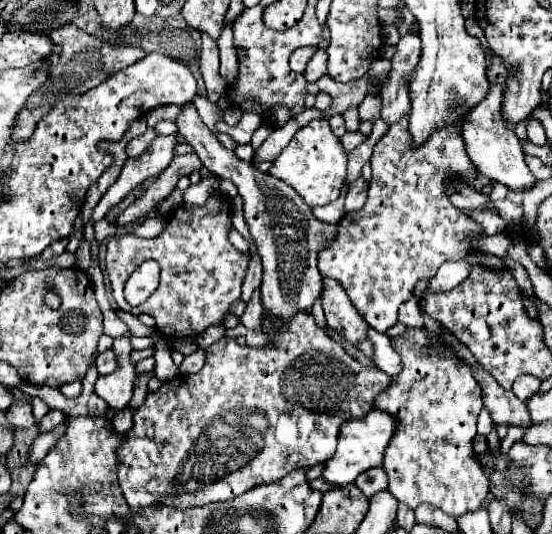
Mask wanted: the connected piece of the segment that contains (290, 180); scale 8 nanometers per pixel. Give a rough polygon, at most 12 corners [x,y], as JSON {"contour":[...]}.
{"contour":[[325,118],[311,120],[269,174],[309,206],[341,196],[347,152]]}

